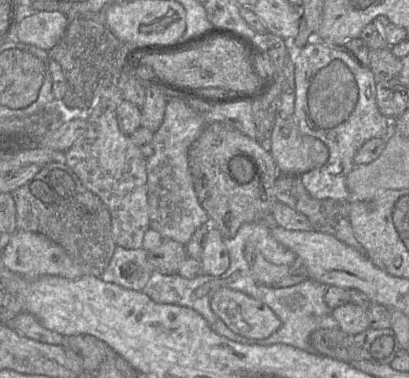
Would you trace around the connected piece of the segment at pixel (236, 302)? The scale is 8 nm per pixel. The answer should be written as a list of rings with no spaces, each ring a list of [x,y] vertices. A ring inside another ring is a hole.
[[[229,288],[216,290],[210,306],[229,329],[247,338],[268,338],[282,325],[267,304]]]

